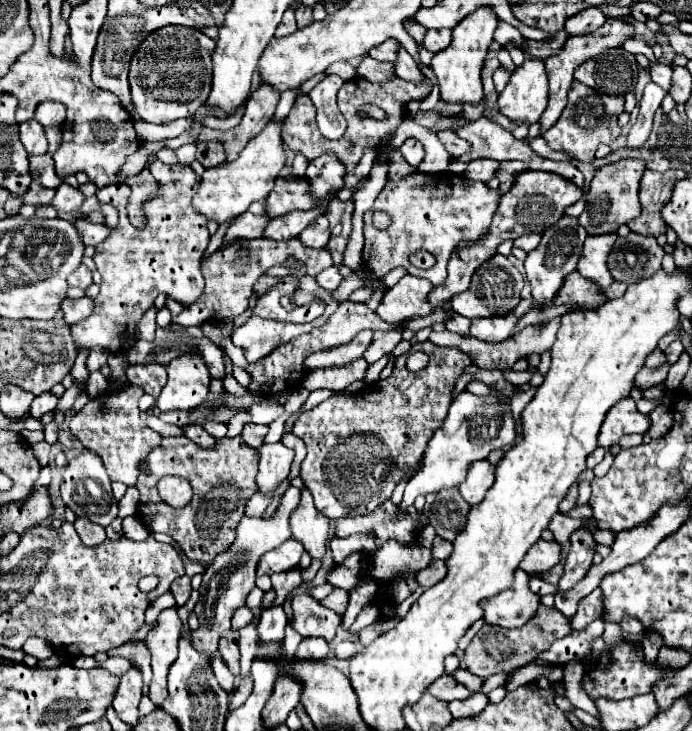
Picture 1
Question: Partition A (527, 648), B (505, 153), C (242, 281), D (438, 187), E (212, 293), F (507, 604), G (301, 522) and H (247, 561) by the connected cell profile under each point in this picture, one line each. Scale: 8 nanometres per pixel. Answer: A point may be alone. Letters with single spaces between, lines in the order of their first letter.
A
B
C E
D
F
G
H

